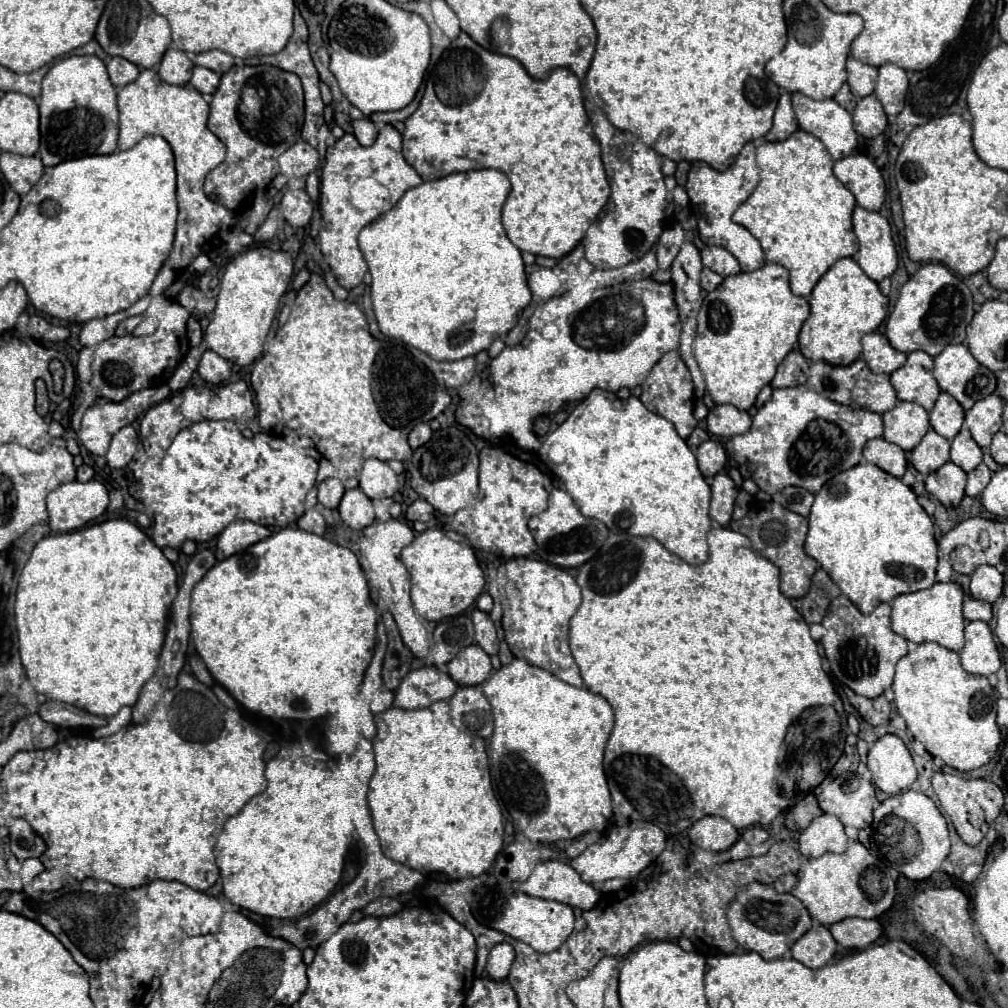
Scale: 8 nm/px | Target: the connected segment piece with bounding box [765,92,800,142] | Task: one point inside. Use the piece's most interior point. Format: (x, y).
(785, 123)

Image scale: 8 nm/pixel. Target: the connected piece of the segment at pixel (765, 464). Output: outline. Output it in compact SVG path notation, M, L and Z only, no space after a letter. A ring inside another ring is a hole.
M802 384L794 388L776 388L770 400L752 418L752 428L742 436L732 438L734 460L740 464L742 478L752 478L760 486L760 490L770 494L780 492L786 486L802 486L812 494L816 494L832 476L862 462L862 450L870 438L882 436L884 424L880 414L870 412L866 408L858 408L858 410L852 408L852 412L858 416L858 424L848 424L838 416L846 410L848 406L820 396L810 384Z

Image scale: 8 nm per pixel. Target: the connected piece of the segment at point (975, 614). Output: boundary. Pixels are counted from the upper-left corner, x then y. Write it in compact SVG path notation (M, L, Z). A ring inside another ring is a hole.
M966 598L964 600L964 616L966 616L966 620L984 620L984 622L990 622L992 620L992 610L993 615L995 615L998 604L1000 604L1000 598L998 598L998 602L994 602L993 606L990 606L984 600Z

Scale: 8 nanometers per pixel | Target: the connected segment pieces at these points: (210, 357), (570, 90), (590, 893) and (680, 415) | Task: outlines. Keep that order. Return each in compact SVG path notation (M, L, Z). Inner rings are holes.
M206 350L204 356L202 356L202 360L200 360L198 372L200 372L200 376L206 382L220 384L220 382L224 382L230 376L230 364L228 364L228 360L224 360L222 356L218 356L216 352Z
M462 32L456 40L452 40L452 44L442 52L440 60L432 66L432 70L426 78L426 90L424 90L422 102L420 102L418 110L412 116L406 118L402 136L404 136L404 158L422 176L422 180L440 178L440 176L446 176L446 174L452 174L452 172L470 172L470 170L476 170L476 168L496 168L496 170L506 172L506 176L512 182L512 190L508 194L508 202L502 206L502 224L504 224L508 240L514 246L518 246L522 252L532 252L536 256L550 256L550 258L556 258L556 260L564 258L584 238L588 226L598 218L598 214L602 212L602 208L610 200L610 184L608 184L608 176L604 172L604 164L602 164L602 158L600 158L602 150L600 150L600 144L594 136L588 114L584 110L582 84L580 84L578 76L572 74L566 68L556 68L546 80L536 80L536 78L528 76L526 68L518 60L514 60L510 56L504 56L504 54L494 54L490 50L484 50L466 32Z
M558 860L538 864L528 880L514 882L512 886L530 896L556 900L578 910L590 910L600 898L600 892L584 882L570 864Z
M676 350L664 354L662 360L652 368L652 372L648 374L648 378L642 384L640 400L648 410L652 410L652 412L664 416L666 420L670 420L674 424L676 432L682 438L688 438L692 434L692 430L696 428L696 424L698 424L698 420L694 418L694 412L692 412L694 384L692 384L692 378L690 378L690 372L688 372L686 364L680 360Z

